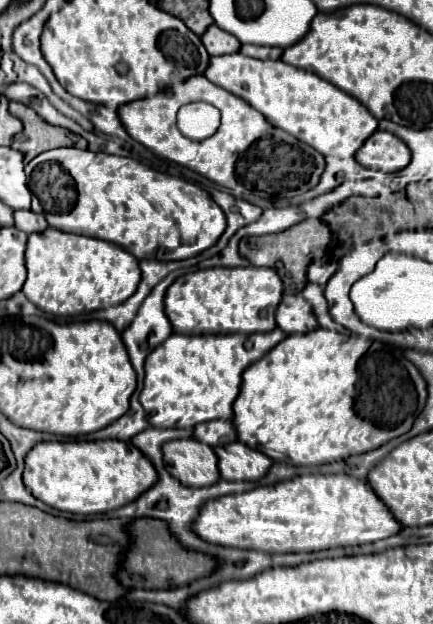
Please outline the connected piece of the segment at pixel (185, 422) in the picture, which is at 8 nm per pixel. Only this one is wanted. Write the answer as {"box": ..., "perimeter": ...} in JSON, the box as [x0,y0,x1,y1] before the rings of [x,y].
{"box":[141,327,285,429],"perimeter":[[[275,327],[267,333],[253,333],[253,335],[177,335],[173,333],[163,345],[159,345],[147,359],[145,359],[145,387],[141,391],[141,405],[147,409],[147,417],[153,427],[183,427],[193,429],[199,423],[213,421],[213,419],[231,419],[233,417],[233,403],[241,389],[241,375],[243,371],[259,361],[267,351],[271,351],[285,333]]]}

